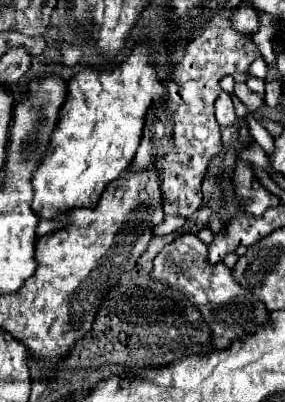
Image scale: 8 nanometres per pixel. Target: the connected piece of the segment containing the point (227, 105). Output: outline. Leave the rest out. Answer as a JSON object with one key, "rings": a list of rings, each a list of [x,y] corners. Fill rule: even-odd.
{"rings":[[[222,93],[216,99],[216,121],[222,127],[234,127],[236,125],[236,115],[234,115],[234,107],[232,107],[232,99],[228,93]]]}

